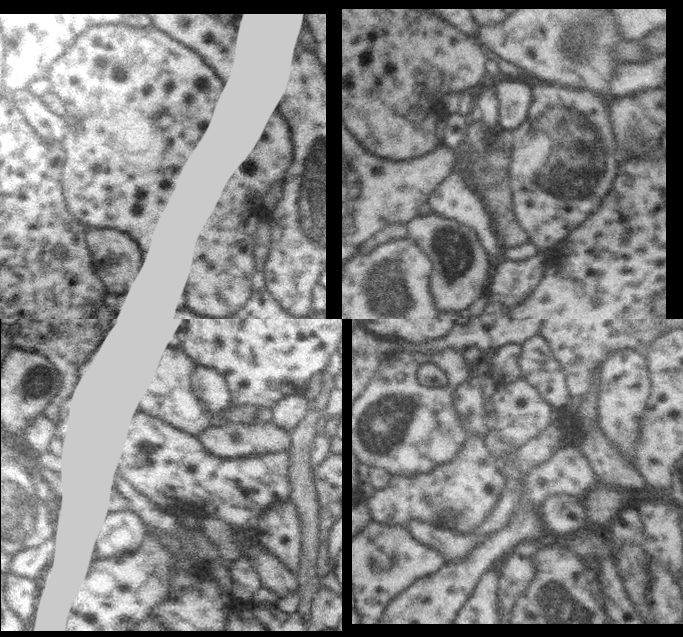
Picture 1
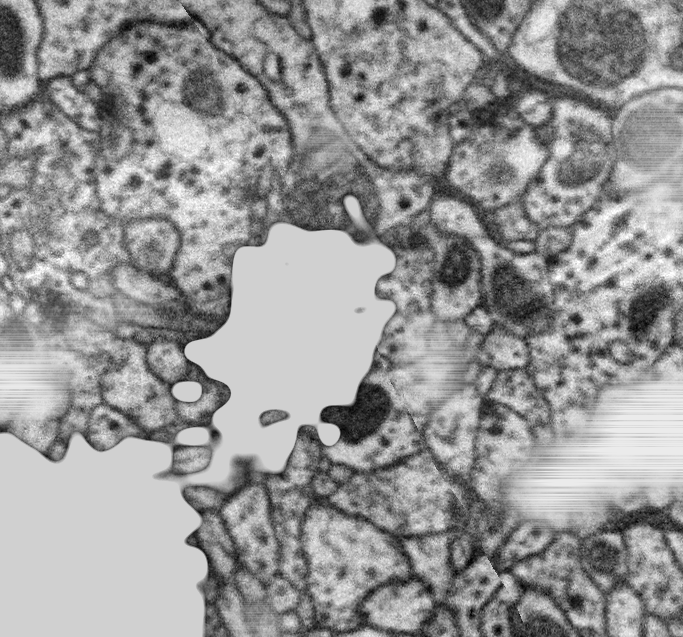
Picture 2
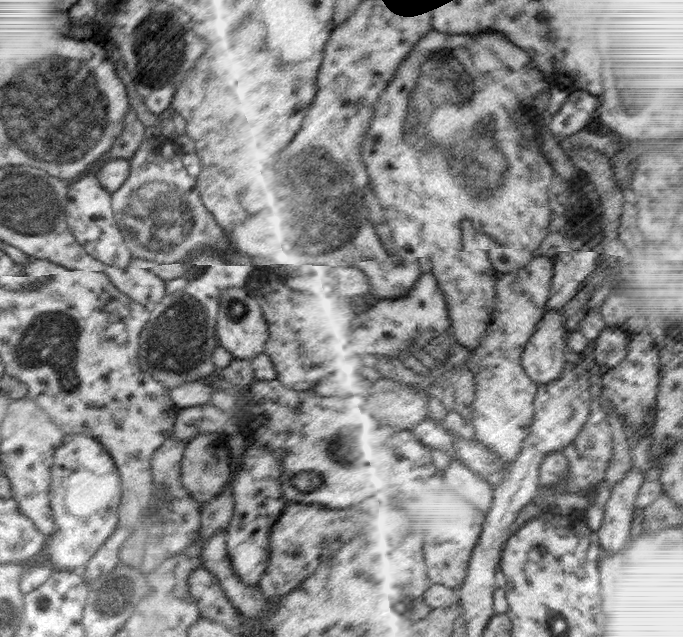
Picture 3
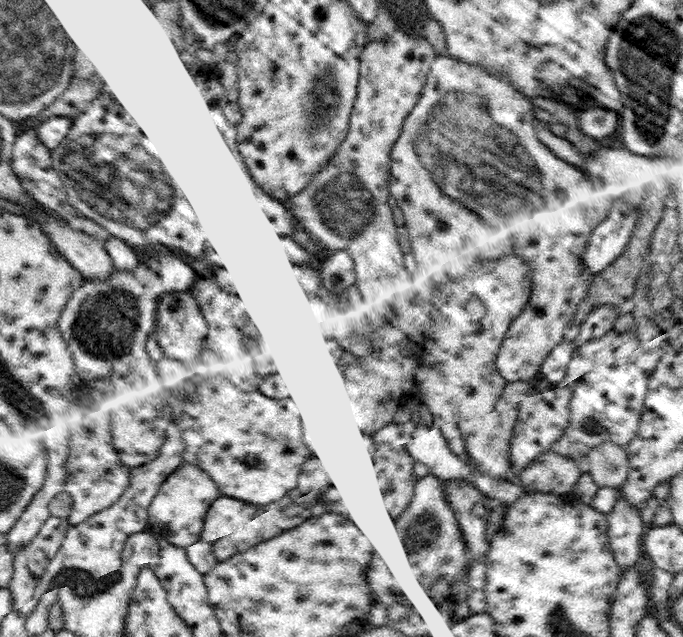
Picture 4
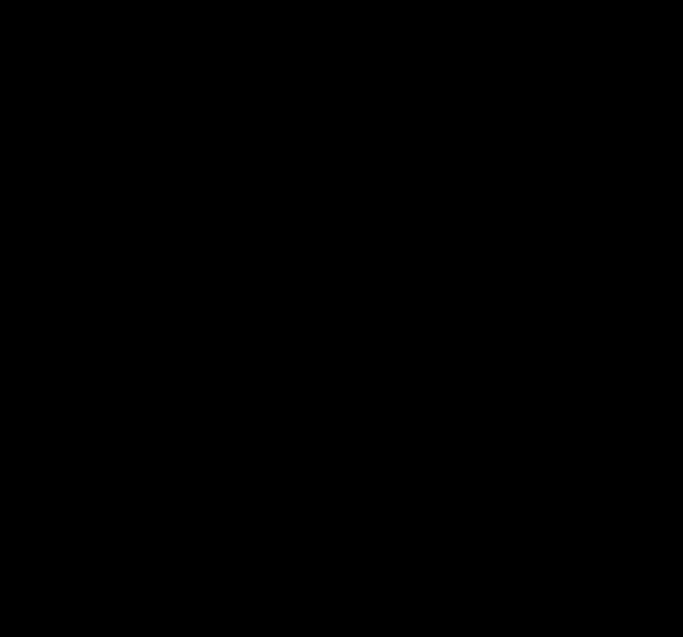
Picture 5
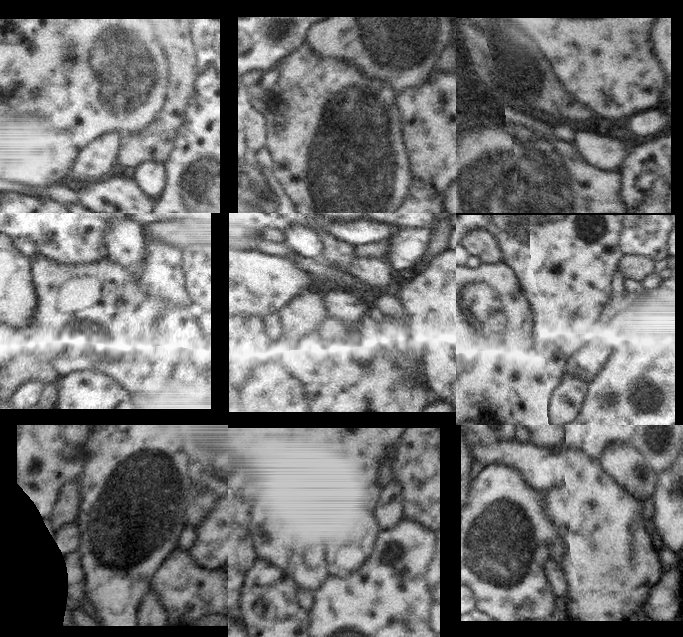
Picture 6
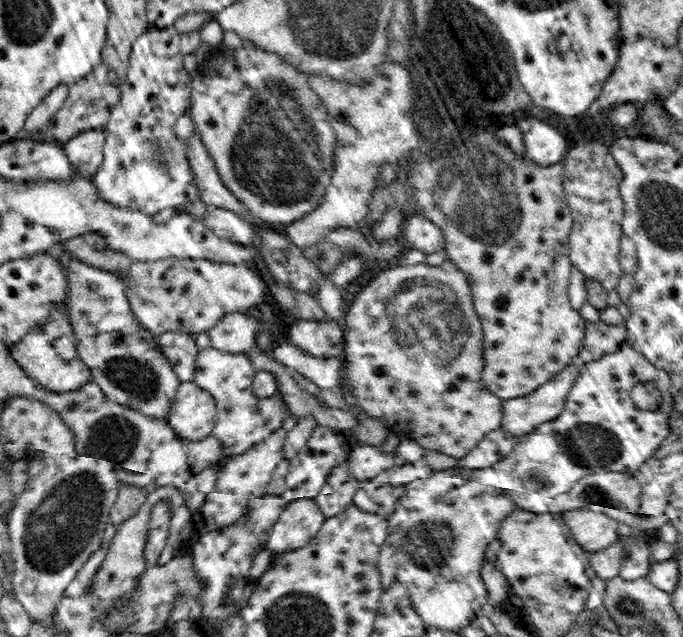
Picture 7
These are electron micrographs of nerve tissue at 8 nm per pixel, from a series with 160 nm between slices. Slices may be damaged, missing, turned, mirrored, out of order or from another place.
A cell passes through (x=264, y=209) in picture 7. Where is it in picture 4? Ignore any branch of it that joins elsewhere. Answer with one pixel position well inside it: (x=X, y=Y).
(x=302, y=69)

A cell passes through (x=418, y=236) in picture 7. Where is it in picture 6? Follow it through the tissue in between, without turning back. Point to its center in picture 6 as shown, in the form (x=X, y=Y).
(x=482, y=243)

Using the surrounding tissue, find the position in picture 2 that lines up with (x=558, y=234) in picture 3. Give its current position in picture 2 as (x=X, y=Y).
(x=87, y=223)

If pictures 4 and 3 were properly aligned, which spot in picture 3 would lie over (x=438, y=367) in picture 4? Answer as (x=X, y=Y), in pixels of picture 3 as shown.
(x=466, y=372)

